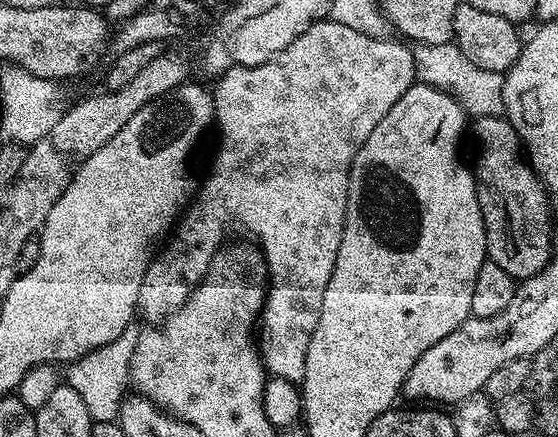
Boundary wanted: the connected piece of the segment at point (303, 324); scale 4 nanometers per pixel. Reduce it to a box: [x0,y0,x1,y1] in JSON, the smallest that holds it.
[138,20,416,383]

